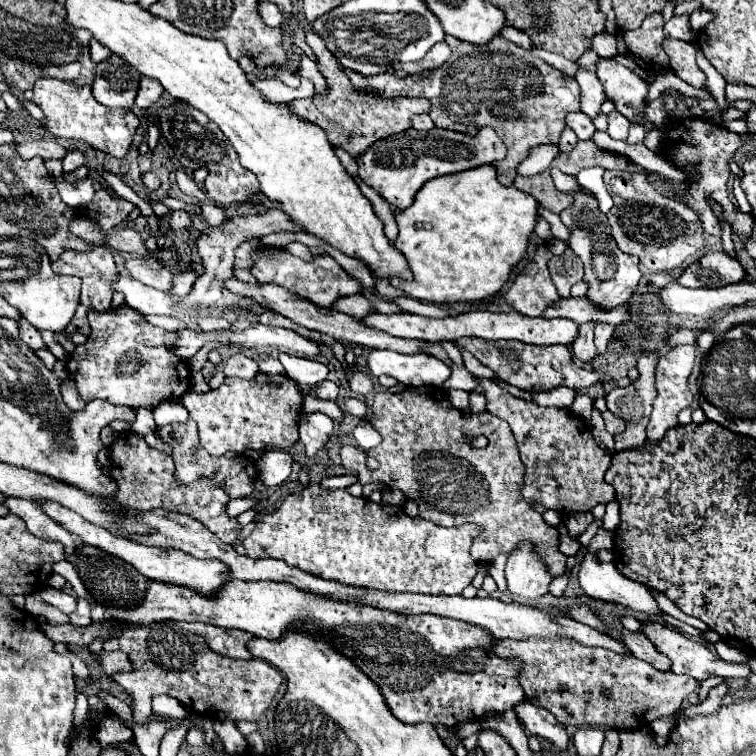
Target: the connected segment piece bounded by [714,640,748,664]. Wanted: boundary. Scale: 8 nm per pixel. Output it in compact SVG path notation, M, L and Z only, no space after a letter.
M716 642L716 654L722 658L722 660L726 660L726 662L732 662L732 664L744 664L744 660L748 660L748 656L744 654L744 652L740 652L738 648L732 648L732 646L728 646L726 642Z

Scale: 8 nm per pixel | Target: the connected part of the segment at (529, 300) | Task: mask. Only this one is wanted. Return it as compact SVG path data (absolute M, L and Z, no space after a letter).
M540 246L534 260L524 268L524 274L520 274L510 286L506 300L520 314L542 316L546 306L560 300L548 274L546 262L550 258L552 258L552 252L548 250L548 246Z

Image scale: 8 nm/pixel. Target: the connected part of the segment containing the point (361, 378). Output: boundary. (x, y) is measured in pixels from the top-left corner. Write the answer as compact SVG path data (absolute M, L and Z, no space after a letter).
M358 372L358 374L354 374L354 376L352 376L352 380L350 380L350 388L352 388L354 392L368 394L368 392L374 388L374 384L372 384L372 380L370 380L370 376L368 376L368 374Z

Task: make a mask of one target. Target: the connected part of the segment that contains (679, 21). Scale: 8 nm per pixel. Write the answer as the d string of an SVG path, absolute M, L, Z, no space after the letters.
M672 16L672 20L664 24L664 34L672 38L680 38L680 40L692 40L688 16Z

